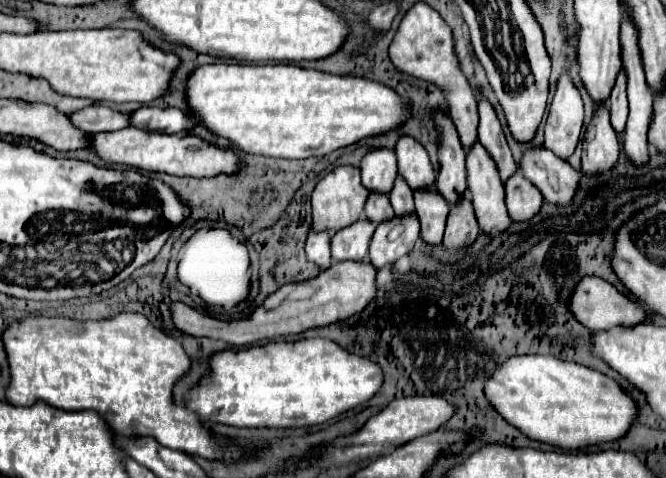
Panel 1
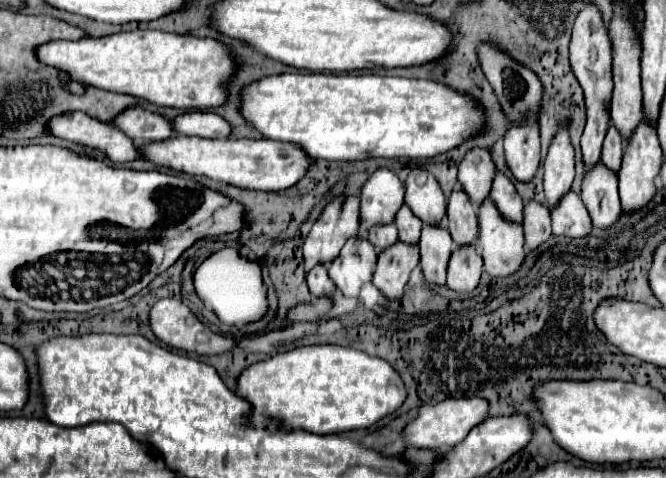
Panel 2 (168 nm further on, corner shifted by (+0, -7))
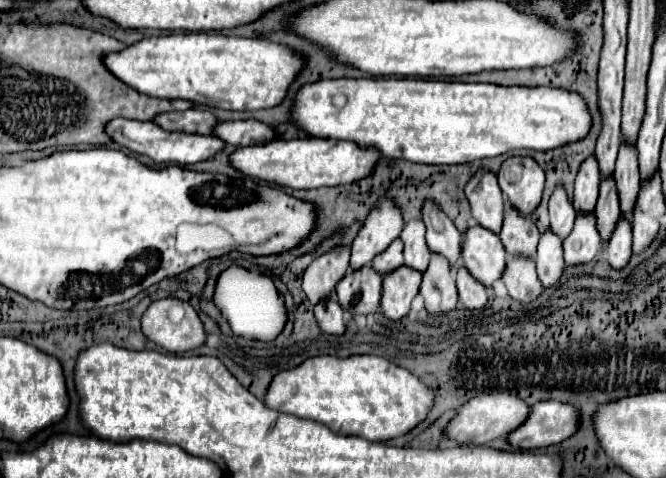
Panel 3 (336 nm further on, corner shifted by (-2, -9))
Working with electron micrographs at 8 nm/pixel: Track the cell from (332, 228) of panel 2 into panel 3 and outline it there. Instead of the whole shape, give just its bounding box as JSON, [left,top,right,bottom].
[303,248,349,304]

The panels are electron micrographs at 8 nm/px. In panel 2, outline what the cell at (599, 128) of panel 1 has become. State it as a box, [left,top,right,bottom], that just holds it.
[581,160,621,228]

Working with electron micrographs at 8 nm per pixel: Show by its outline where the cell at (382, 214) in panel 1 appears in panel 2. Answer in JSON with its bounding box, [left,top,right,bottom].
[367,222,399,252]

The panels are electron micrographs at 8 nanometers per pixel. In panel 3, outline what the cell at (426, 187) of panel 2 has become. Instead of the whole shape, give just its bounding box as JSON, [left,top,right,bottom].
[423,206,461,268]

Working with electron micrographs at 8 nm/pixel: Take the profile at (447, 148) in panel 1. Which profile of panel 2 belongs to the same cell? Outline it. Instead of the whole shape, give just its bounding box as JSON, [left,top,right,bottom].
[447,186,477,244]

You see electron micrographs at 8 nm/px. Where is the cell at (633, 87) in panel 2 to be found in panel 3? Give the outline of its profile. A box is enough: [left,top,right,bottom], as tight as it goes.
[615,144,639,222]

